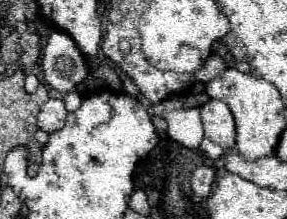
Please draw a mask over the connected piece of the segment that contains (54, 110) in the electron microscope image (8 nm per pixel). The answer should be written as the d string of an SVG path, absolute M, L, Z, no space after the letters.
M47 99L39 117L37 117L37 125L39 129L47 131L47 133L55 133L59 129L63 129L65 125L65 109L63 109L63 101L61 99Z

